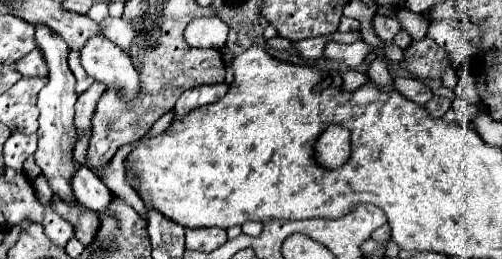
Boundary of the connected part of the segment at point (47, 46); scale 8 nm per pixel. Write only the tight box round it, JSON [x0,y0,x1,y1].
[33,26,77,200]

